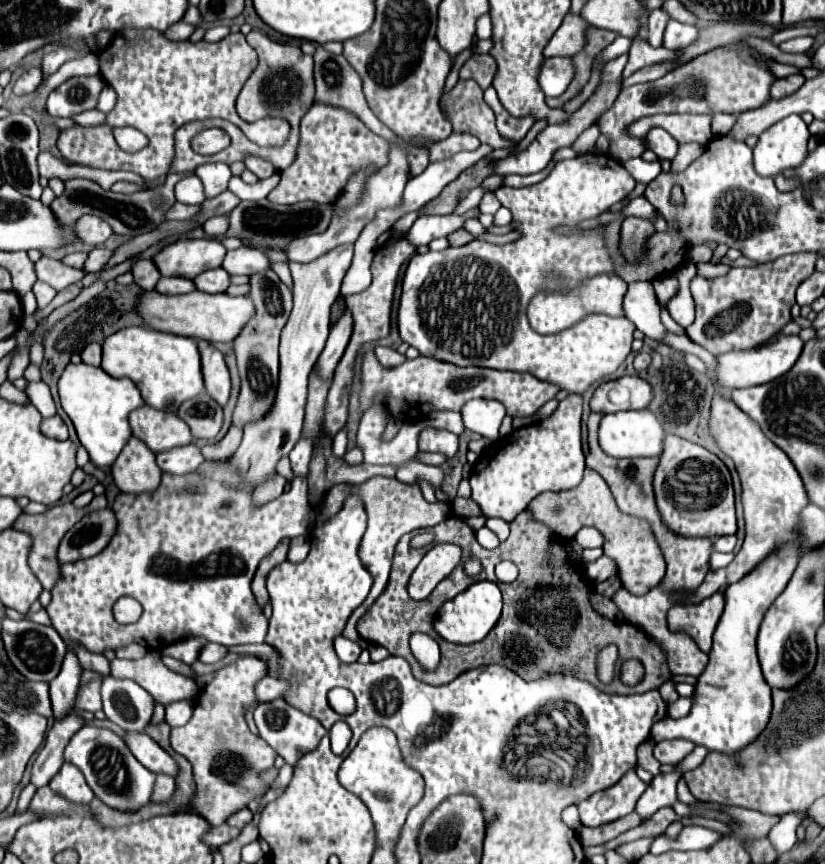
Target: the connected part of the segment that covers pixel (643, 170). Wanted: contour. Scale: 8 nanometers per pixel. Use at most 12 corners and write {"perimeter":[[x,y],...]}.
{"perimeter":[[643,158],[625,162],[637,184],[649,184],[661,172],[659,160]]}

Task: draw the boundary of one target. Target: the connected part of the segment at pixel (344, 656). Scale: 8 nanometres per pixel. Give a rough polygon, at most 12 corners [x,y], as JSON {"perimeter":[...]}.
{"perimeter":[[335,638],[335,652],[341,662],[353,664],[361,646],[347,638]]}

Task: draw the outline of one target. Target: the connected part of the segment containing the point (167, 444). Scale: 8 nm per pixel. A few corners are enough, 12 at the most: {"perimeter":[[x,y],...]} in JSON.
{"perimeter":[[143,406],[129,416],[133,436],[155,454],[193,442],[179,416]]}

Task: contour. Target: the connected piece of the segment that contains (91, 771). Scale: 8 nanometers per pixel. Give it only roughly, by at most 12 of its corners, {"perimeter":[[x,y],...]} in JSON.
{"perimeter":[[83,726],[63,760],[95,796],[137,810],[155,774],[111,730]]}

